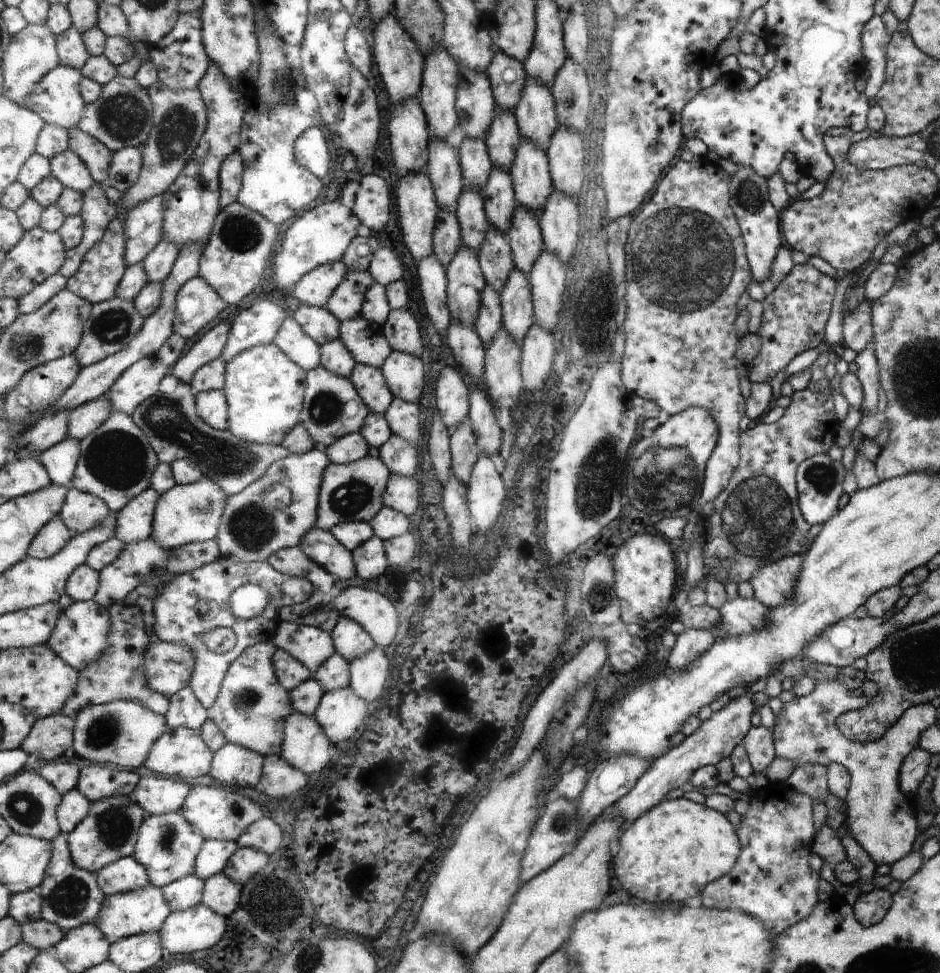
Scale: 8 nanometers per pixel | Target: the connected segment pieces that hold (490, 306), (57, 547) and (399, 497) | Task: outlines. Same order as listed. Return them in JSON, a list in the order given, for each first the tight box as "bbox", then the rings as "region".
[{"bbox":[474,284,502,345],"region":[[[485,284],[481,296],[481,311],[478,312],[478,320],[475,322],[474,330],[478,338],[485,345],[492,342],[492,338],[498,334],[502,326],[502,311],[500,304],[500,293],[489,284]]]},{"bbox":[29,514,74,559],"region":[[[60,514],[42,528],[42,532],[34,540],[33,547],[30,548],[29,555],[37,559],[52,558],[62,552],[74,537],[74,533]]]},{"bbox":[382,473,420,518],"region":[[[391,473],[388,487],[382,494],[382,506],[394,508],[396,512],[401,512],[404,516],[412,518],[412,514],[420,506],[420,488],[418,488],[416,478]]]}]

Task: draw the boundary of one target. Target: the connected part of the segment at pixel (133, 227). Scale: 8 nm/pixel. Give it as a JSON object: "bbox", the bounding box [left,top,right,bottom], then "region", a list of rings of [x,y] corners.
{"bbox":[126,194,166,266],"region":[[[165,194],[156,196],[148,202],[138,204],[134,210],[128,212],[126,217],[126,262],[128,266],[146,263],[146,260],[162,242],[164,238],[164,218],[166,218],[166,206],[164,206]]]}

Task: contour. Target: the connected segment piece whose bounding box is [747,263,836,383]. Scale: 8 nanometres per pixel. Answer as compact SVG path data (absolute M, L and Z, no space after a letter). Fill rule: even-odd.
M809 263L795 264L775 288L767 292L758 330L760 350L748 364L747 376L752 383L770 382L786 364L808 348L816 348L824 338L824 324L830 316L836 282Z

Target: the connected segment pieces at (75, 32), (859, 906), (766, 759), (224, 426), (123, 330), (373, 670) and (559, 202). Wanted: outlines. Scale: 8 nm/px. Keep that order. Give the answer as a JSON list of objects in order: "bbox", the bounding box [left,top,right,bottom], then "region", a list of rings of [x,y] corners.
[{"bbox":[58,26,92,70],"region":[[[73,26],[64,35],[58,35],[58,40],[61,64],[84,70],[88,60],[92,58],[85,41],[85,33]]]},{"bbox":[853,887,893,927],"region":[[[876,887],[871,892],[861,893],[853,904],[855,916],[866,927],[883,920],[893,906],[893,895],[886,888]]]},{"bbox":[742,725,775,776],"region":[[[763,725],[752,727],[744,736],[742,744],[748,753],[752,776],[766,774],[766,768],[775,759],[775,746],[773,732]]]},{"bbox":[197,389,230,431],"region":[[[226,389],[201,391],[197,395],[197,403],[198,412],[208,424],[224,431],[230,429],[230,400]]]},{"bbox":[75,297,147,368],"region":[[[116,297],[114,300],[95,304],[92,315],[86,322],[84,340],[82,340],[81,347],[75,352],[82,368],[94,366],[109,356],[128,348],[140,334],[146,320],[147,318],[140,314],[136,301]]]},{"bbox":[349,644,390,702],"region":[[[376,644],[372,652],[350,663],[352,683],[349,687],[353,688],[364,702],[368,700],[372,702],[382,694],[386,678],[388,678],[388,670],[390,670],[388,658],[382,647]]]},{"bbox":[539,190,581,264],"region":[[[553,190],[549,203],[541,212],[539,221],[544,237],[544,248],[556,254],[562,264],[566,264],[570,256],[575,254],[576,245],[581,240],[580,205],[580,202],[572,200],[570,196]]]}]

